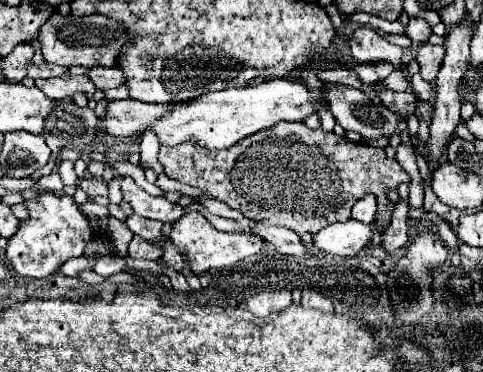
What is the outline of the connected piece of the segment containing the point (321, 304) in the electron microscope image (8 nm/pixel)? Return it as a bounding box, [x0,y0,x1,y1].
[301,289,333,313]

